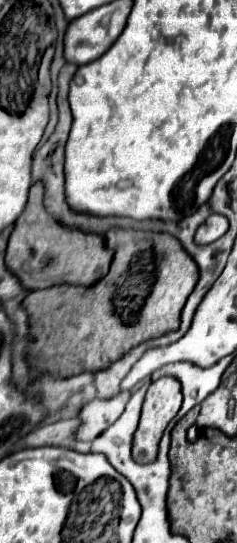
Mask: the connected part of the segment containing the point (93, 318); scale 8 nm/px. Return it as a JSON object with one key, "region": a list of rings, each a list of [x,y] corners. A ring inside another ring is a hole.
{"region":[[[120,227],[108,229],[106,241],[116,253],[104,279],[90,287],[56,285],[46,289],[60,299],[60,309],[48,307],[52,303],[44,301],[46,291],[42,291],[42,309],[40,291],[32,291],[24,299],[34,337],[28,351],[34,373],[48,371],[52,375],[72,377],[82,371],[98,371],[120,359],[138,343],[180,327],[182,307],[200,275],[196,261],[180,247],[180,241],[168,233],[144,233]],[[68,367],[72,367],[72,371],[68,371]]]}

